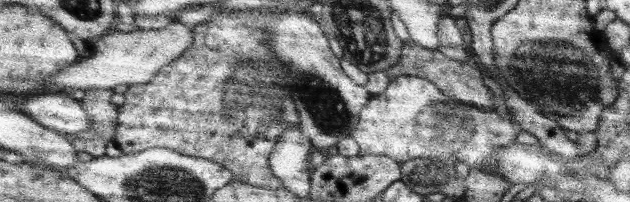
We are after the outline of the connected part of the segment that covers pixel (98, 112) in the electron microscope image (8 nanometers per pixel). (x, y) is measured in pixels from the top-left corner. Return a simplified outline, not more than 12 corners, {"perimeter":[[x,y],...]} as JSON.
{"perimeter":[[88,91],[82,103],[98,139],[68,141],[84,157],[106,157],[116,141],[114,91]]}

